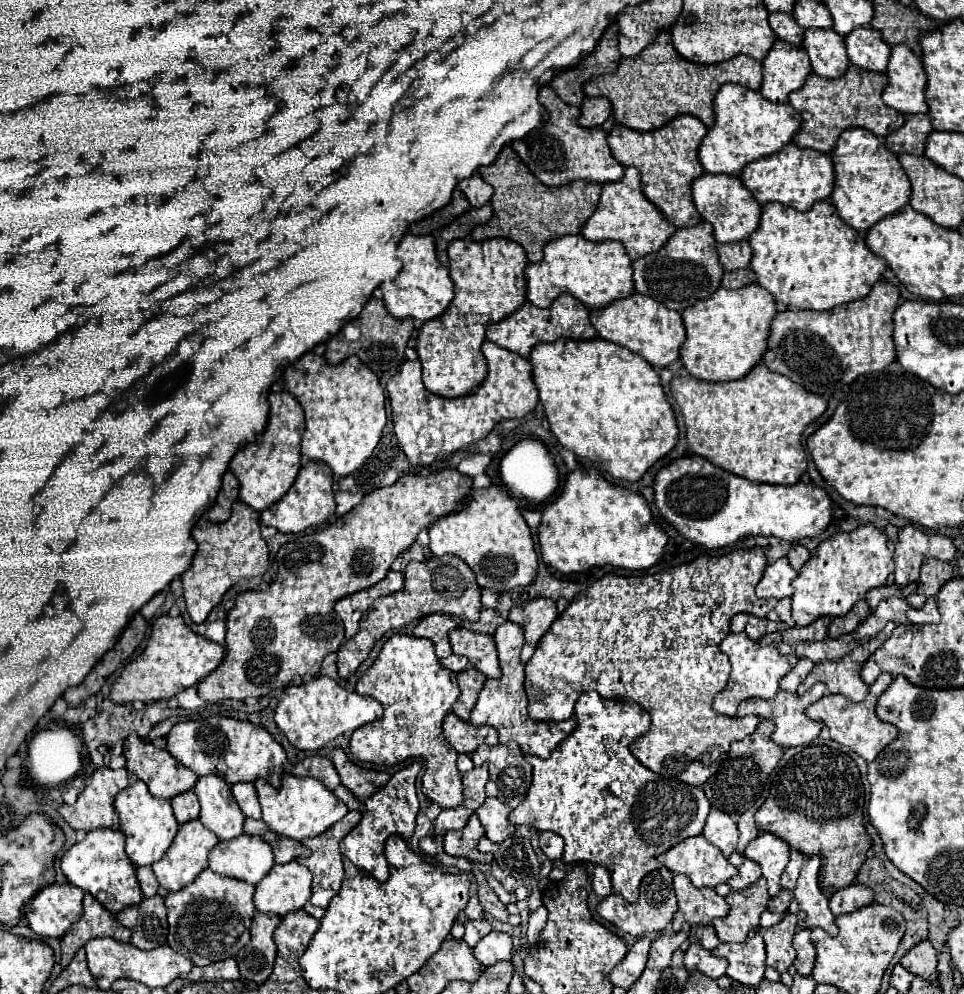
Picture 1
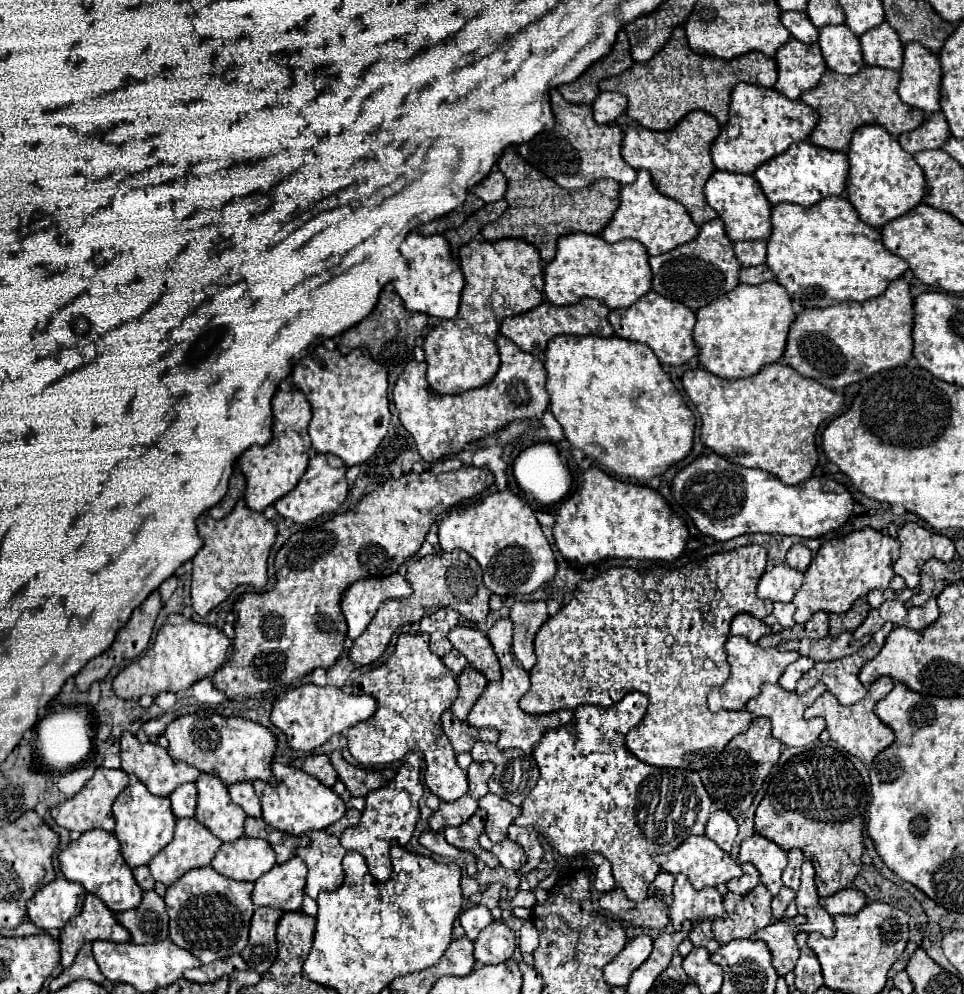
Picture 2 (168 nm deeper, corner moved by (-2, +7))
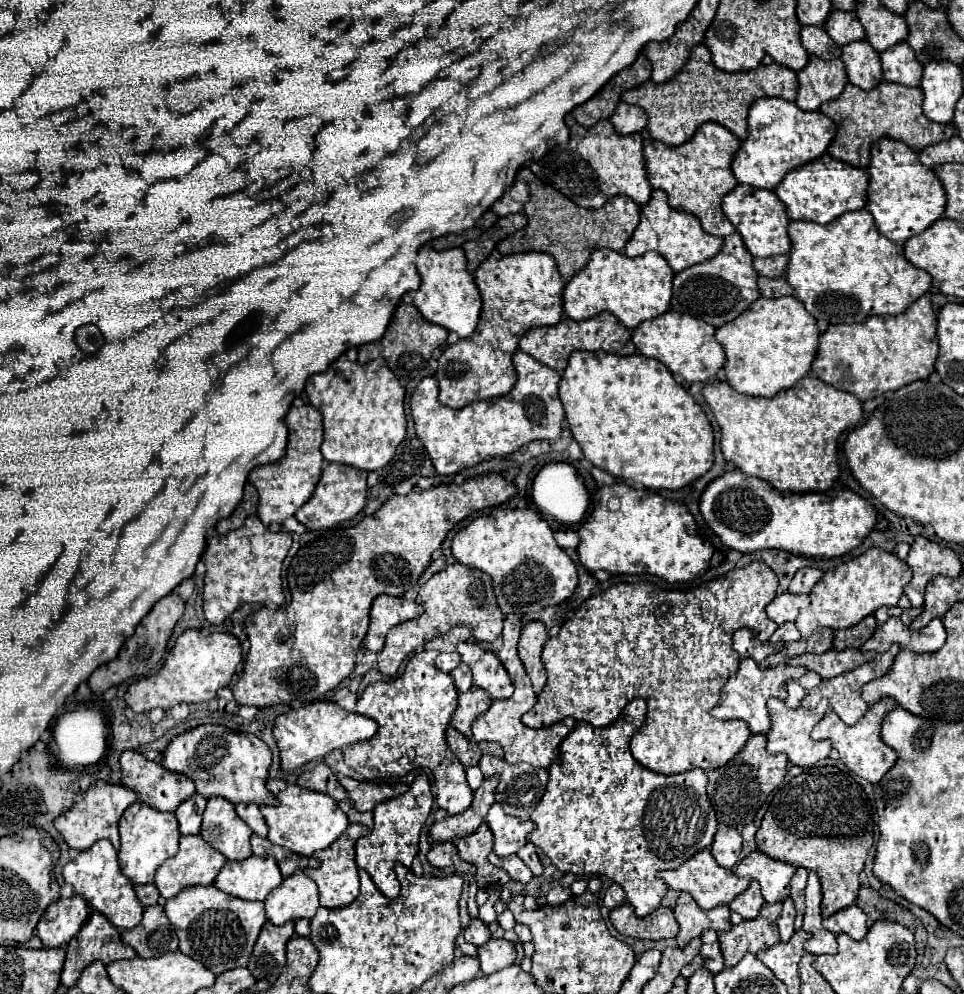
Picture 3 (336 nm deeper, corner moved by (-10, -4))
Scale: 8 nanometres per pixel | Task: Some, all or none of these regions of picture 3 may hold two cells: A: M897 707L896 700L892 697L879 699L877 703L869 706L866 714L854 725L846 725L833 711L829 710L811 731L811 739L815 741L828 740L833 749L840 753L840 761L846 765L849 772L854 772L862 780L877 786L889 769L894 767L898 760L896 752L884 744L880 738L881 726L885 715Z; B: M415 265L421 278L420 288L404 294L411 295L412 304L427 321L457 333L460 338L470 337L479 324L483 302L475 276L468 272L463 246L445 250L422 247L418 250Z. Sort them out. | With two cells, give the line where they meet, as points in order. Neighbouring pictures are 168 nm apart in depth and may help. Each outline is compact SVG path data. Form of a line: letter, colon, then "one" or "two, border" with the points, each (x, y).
A: one
B: one

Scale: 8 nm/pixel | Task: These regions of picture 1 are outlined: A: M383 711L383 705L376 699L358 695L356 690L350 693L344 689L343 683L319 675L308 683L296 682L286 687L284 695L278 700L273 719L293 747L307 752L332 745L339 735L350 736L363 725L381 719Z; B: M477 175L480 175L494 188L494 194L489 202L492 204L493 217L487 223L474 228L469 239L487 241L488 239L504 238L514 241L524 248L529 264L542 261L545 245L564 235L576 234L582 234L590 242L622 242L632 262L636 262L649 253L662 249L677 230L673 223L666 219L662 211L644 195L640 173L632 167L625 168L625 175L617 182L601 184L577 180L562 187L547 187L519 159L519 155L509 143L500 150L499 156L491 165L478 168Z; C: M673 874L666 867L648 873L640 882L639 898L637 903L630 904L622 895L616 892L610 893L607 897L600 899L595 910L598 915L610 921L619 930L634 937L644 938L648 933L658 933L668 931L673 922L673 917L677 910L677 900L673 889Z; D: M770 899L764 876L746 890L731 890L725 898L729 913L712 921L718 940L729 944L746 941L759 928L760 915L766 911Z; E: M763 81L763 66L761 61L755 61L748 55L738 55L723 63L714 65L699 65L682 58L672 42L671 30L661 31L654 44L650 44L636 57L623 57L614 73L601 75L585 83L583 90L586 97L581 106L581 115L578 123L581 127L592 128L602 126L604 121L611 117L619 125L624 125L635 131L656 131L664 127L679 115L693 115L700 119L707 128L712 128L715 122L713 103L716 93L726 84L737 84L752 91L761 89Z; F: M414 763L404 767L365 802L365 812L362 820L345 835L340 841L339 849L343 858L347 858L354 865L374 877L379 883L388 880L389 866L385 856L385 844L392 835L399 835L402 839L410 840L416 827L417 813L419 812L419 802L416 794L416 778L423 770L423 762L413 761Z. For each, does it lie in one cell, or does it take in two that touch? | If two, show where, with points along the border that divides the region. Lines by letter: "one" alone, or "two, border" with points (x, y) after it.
A: one
B: two, border (603, 184), (598, 204), (581, 227), (581, 233)
C: one
D: one
E: two, border (586, 96), (604, 96), (611, 104), (613, 115)
F: one

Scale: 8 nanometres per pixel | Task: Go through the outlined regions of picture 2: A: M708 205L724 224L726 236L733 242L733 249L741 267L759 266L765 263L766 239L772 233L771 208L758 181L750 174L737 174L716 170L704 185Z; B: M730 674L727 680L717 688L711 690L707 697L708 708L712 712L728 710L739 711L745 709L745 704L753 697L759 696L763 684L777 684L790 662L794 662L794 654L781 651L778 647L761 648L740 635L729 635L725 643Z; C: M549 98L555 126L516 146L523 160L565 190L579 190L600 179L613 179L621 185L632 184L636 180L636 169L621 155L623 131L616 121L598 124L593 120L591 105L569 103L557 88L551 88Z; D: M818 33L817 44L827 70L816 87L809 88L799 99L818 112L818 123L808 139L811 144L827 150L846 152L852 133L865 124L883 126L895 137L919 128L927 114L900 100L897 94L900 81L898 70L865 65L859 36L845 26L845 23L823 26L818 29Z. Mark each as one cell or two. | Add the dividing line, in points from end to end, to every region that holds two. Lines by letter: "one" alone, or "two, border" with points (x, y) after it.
A: two, border (764, 241), (762, 239), (752, 239), (739, 240), (733, 243)
B: one
C: one
D: two, border (864, 65), (851, 74), (838, 73), (832, 69), (827, 69)

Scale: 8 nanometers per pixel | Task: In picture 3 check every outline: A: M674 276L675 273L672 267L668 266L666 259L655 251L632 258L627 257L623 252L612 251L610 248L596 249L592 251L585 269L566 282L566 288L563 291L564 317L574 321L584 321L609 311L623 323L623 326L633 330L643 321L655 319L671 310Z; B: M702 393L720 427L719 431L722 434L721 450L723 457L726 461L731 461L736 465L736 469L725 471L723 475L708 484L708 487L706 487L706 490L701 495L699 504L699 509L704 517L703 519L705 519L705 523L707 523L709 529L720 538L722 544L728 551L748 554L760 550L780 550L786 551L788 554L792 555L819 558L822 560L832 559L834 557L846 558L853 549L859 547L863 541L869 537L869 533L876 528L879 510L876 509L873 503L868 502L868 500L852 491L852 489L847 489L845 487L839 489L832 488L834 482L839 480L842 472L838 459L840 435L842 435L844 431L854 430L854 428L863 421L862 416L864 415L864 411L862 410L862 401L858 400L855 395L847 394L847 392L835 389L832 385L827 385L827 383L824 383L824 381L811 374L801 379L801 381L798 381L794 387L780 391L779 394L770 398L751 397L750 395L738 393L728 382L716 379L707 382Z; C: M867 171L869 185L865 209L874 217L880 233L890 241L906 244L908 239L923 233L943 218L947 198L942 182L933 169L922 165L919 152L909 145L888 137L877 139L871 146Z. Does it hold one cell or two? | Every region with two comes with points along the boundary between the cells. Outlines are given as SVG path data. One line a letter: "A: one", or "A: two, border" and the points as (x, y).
A: one
B: two, border (736, 468), (745, 474), (767, 480), (780, 491), (823, 492), (833, 488)
C: one

